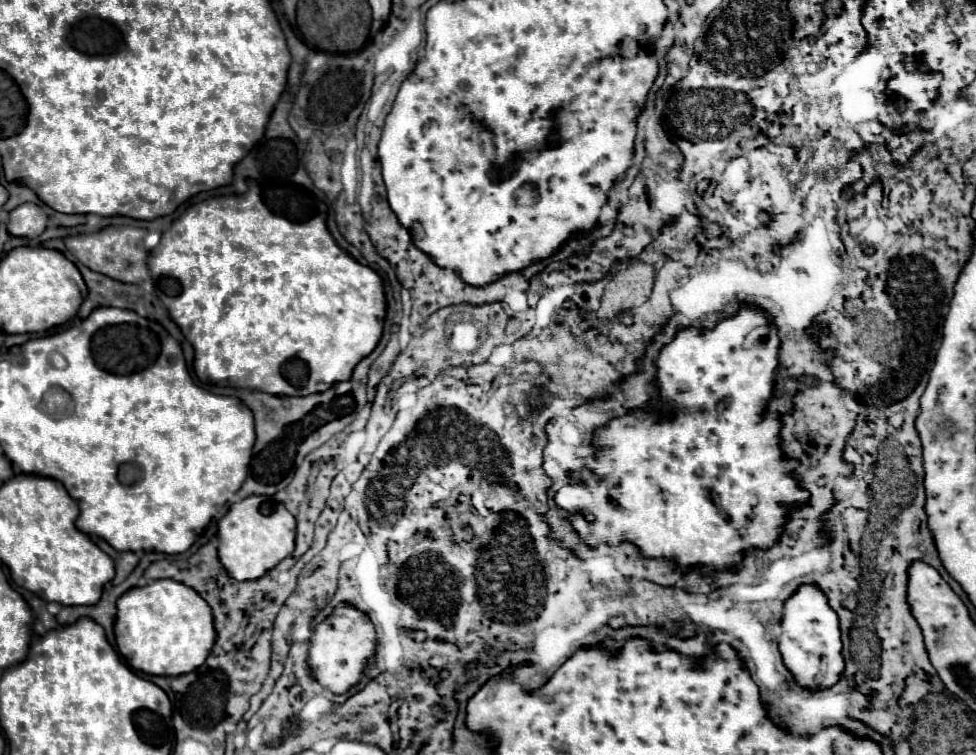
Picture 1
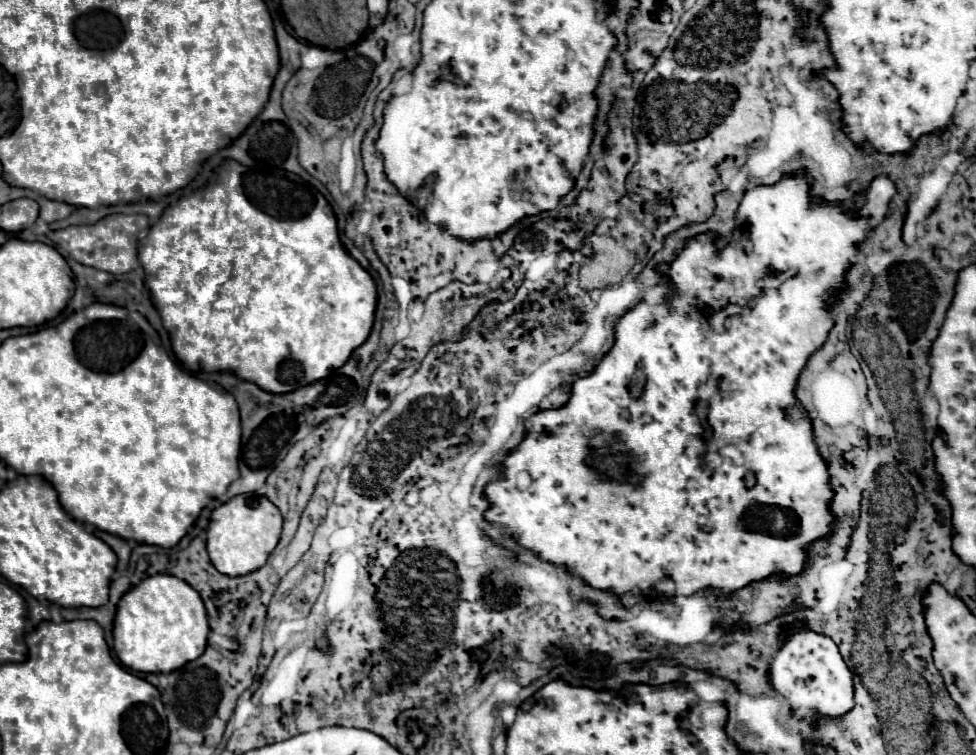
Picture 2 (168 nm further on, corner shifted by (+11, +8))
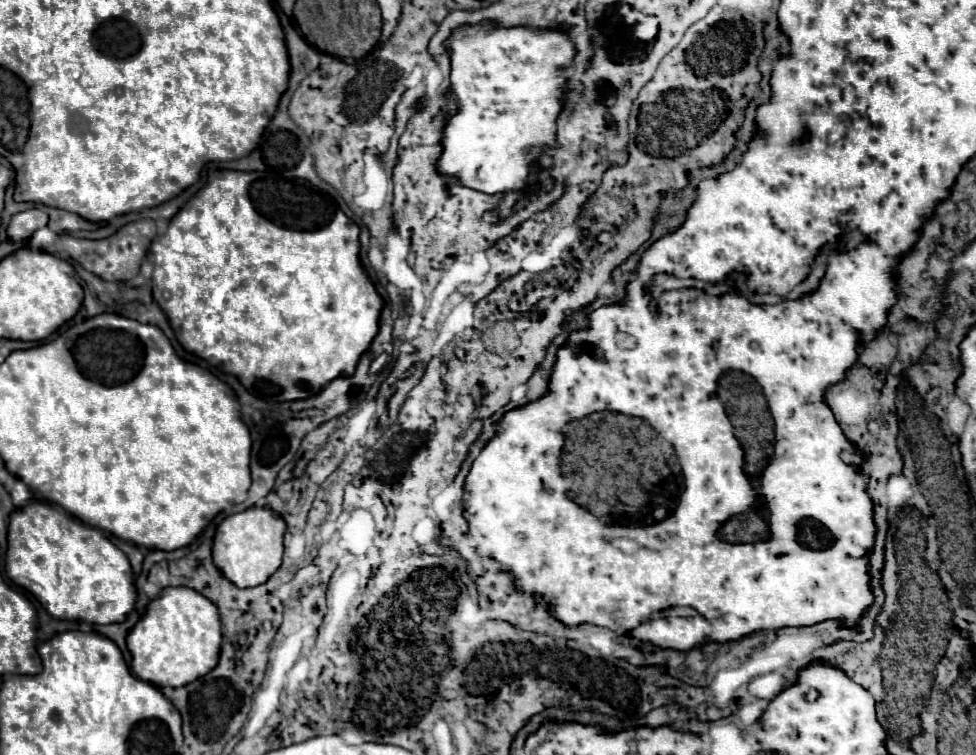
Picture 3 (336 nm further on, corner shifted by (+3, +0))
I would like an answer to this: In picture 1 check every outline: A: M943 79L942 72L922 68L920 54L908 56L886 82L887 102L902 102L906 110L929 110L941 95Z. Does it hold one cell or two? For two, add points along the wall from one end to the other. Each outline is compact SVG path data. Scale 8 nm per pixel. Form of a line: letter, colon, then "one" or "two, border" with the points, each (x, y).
A: one

